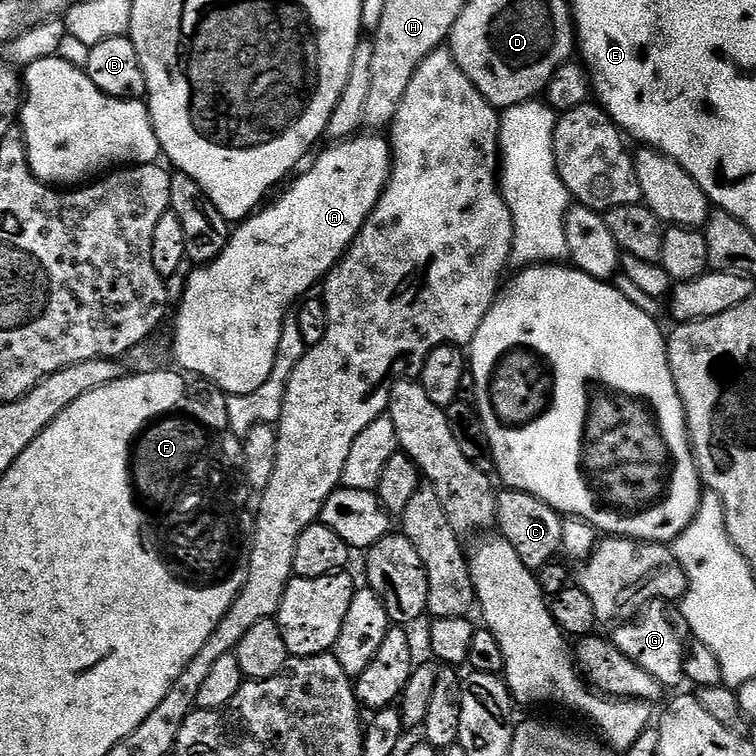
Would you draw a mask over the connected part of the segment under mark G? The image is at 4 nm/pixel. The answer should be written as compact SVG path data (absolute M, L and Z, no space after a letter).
M651 600L636 619L615 625L611 632L612 645L634 666L646 670L650 678L660 683L661 689L676 688L685 683L684 657L690 647L690 633L684 613L673 607L669 601Z

